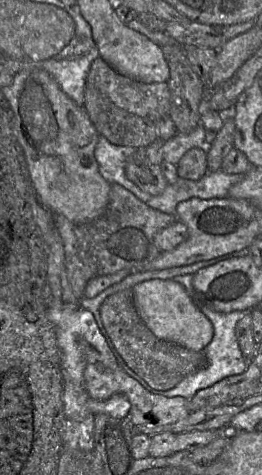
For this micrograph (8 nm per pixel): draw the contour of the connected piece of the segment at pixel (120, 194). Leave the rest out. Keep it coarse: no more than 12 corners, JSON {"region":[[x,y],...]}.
{"region":[[117,183],[96,219],[55,214],[75,297],[94,277],[142,271],[178,219]]}

